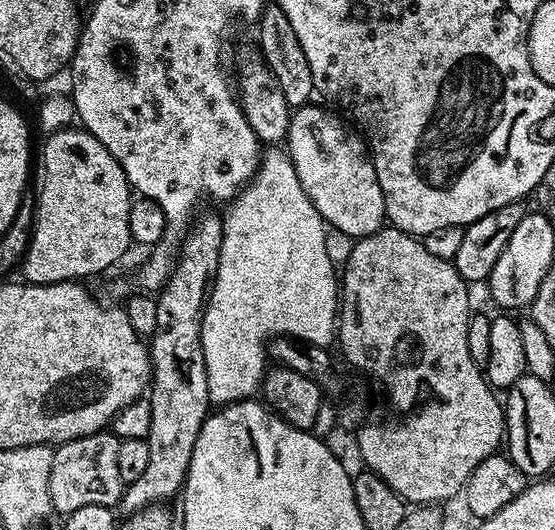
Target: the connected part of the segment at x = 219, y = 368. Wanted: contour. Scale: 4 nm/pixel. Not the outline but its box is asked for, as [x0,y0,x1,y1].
[202,146,340,406]

